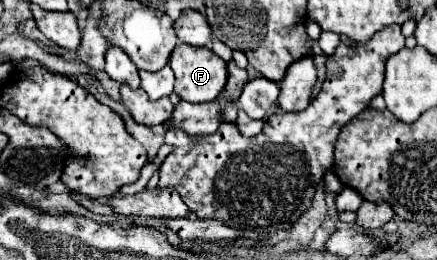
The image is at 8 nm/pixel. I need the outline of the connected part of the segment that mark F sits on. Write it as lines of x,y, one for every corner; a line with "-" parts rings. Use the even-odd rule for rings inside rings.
180,45
170,55
170,67
176,75
174,91
188,103
208,103
214,101
226,85
226,63
206,47

